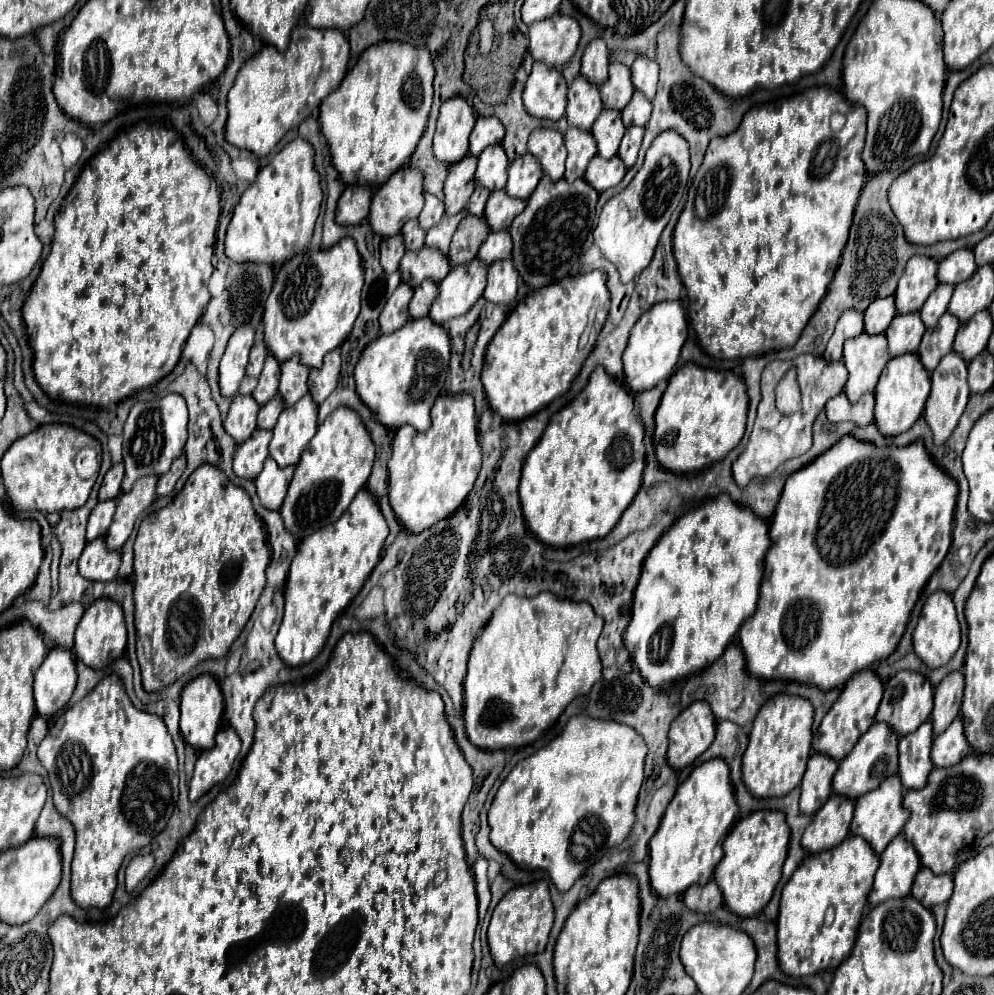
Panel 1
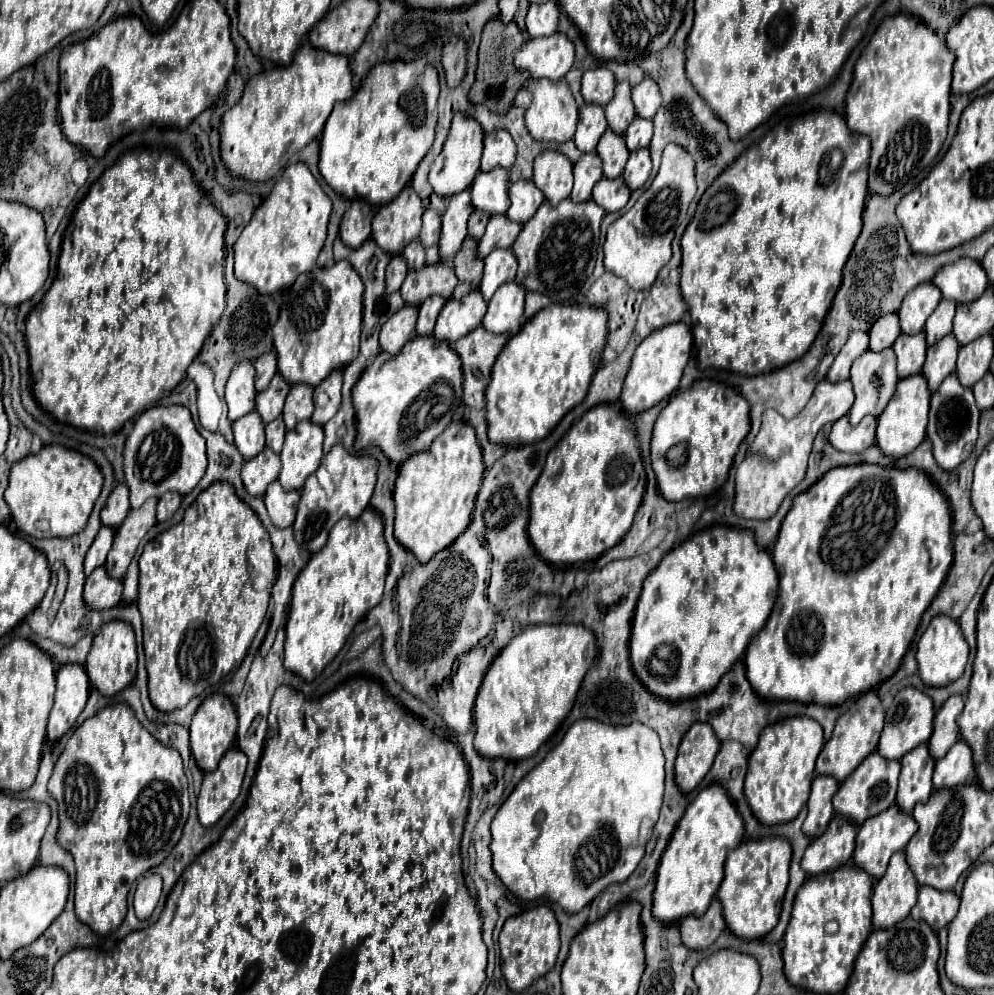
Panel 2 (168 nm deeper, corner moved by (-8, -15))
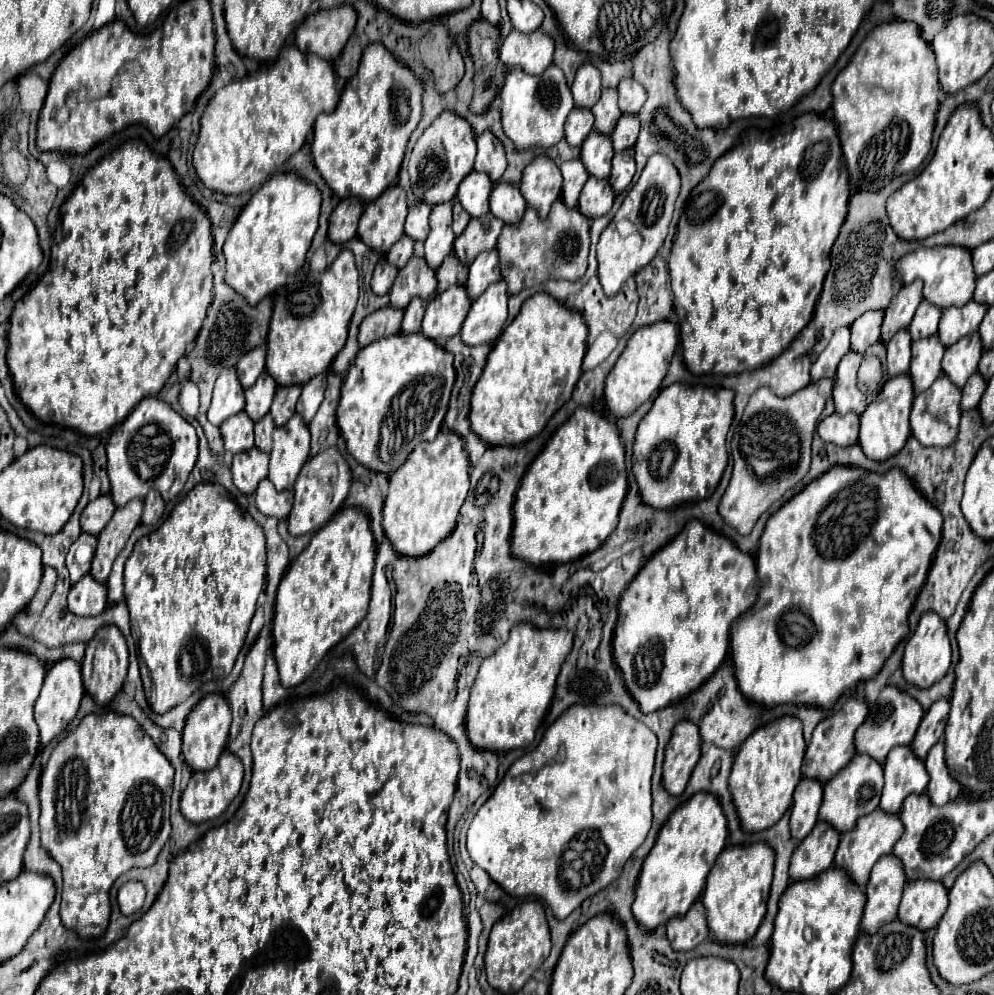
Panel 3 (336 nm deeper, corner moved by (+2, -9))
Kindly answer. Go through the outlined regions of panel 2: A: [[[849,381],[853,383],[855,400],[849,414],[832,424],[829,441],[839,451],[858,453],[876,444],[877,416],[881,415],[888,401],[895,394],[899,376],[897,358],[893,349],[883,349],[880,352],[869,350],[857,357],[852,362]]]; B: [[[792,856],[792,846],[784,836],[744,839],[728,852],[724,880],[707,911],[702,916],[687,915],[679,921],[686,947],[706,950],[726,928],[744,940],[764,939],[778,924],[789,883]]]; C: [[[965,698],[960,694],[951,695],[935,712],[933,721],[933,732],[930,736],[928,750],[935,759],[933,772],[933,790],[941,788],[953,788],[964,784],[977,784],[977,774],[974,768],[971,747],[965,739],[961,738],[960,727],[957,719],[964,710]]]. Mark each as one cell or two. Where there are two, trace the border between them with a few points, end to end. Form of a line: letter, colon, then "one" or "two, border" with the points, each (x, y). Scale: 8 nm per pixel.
A: two, border (848, 415), (848, 419), (853, 425), (857, 424), (868, 414), (876, 416)
B: two, border (717, 897), (722, 912), (727, 927)
C: two, border (960, 737), (943, 756), (935, 760)

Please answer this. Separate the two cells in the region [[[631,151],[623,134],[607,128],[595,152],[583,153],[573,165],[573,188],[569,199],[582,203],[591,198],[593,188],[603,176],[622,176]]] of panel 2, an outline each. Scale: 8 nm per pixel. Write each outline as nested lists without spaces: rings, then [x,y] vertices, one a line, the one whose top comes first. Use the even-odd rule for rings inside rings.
[[[607,128],[595,149],[595,153],[602,159],[604,176],[615,179],[622,176],[631,151],[626,146],[623,134],[615,133]]]
[[[583,153],[573,165],[573,188],[569,199],[575,203],[588,201],[596,183],[603,176],[602,159],[598,154]]]

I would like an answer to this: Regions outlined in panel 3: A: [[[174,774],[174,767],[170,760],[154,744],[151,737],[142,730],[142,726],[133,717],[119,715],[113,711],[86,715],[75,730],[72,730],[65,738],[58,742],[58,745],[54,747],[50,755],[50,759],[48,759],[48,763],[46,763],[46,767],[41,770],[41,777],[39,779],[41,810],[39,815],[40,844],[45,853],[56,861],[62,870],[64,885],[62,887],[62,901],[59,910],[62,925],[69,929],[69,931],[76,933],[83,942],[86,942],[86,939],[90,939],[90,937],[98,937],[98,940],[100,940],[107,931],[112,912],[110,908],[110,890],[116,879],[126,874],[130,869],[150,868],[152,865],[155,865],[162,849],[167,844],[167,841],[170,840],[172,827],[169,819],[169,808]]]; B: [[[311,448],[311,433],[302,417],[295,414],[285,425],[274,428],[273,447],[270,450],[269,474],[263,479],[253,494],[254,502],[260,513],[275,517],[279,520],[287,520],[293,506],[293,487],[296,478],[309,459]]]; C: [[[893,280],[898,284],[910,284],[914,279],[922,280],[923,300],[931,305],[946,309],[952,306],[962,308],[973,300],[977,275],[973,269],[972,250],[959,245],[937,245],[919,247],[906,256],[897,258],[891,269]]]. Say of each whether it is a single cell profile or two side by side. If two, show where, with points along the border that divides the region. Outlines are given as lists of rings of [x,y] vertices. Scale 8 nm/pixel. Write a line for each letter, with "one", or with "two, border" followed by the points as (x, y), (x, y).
A: one
B: two, border (267, 478), (278, 490), (292, 490)
C: one

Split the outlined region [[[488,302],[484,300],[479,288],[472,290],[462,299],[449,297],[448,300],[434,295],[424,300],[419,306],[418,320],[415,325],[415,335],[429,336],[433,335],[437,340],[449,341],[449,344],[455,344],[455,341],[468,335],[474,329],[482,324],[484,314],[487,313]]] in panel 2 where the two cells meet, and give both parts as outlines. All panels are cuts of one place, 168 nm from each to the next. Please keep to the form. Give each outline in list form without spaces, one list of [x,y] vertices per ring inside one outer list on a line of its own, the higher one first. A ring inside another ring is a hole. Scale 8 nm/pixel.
[[[479,288],[470,291],[462,299],[449,297],[438,315],[433,336],[454,346],[456,340],[481,326],[487,307],[488,302]]]
[[[434,295],[424,300],[424,303],[419,306],[418,320],[415,325],[415,335],[429,336],[433,335],[434,327],[438,315],[445,305],[445,299]]]

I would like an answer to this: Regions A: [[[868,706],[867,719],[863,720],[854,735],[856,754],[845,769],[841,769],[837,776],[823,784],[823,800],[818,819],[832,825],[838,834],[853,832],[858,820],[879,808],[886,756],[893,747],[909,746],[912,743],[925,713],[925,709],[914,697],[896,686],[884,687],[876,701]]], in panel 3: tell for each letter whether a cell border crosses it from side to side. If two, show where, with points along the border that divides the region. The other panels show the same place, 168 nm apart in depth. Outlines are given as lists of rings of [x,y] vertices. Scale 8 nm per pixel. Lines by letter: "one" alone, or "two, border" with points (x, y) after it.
A: two, border (856, 754), (866, 754), (882, 765)

